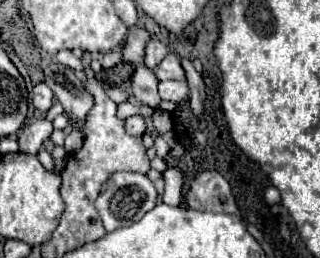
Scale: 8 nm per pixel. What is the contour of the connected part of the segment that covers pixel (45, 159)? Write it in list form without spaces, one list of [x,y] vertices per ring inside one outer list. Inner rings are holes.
[[[48,137],[46,141],[44,141],[44,145],[42,145],[42,149],[38,151],[38,159],[40,159],[40,163],[46,167],[46,169],[52,169],[54,171],[54,161],[52,161],[52,149],[54,149],[54,143],[52,143],[52,139]]]

